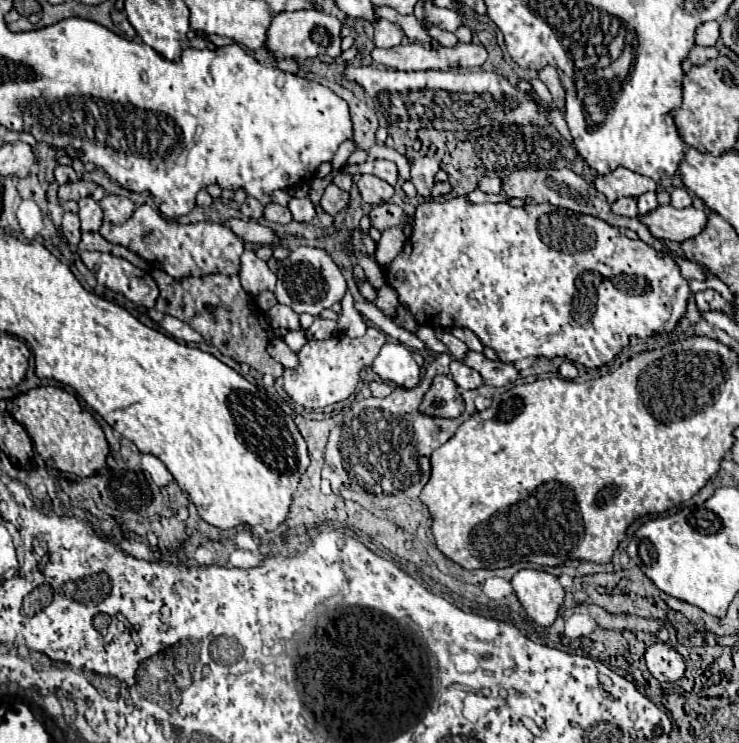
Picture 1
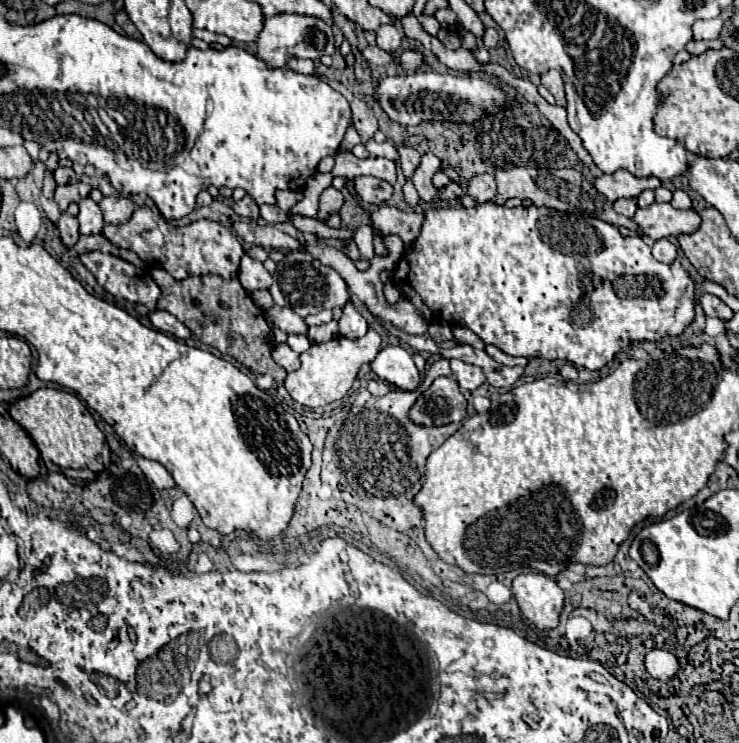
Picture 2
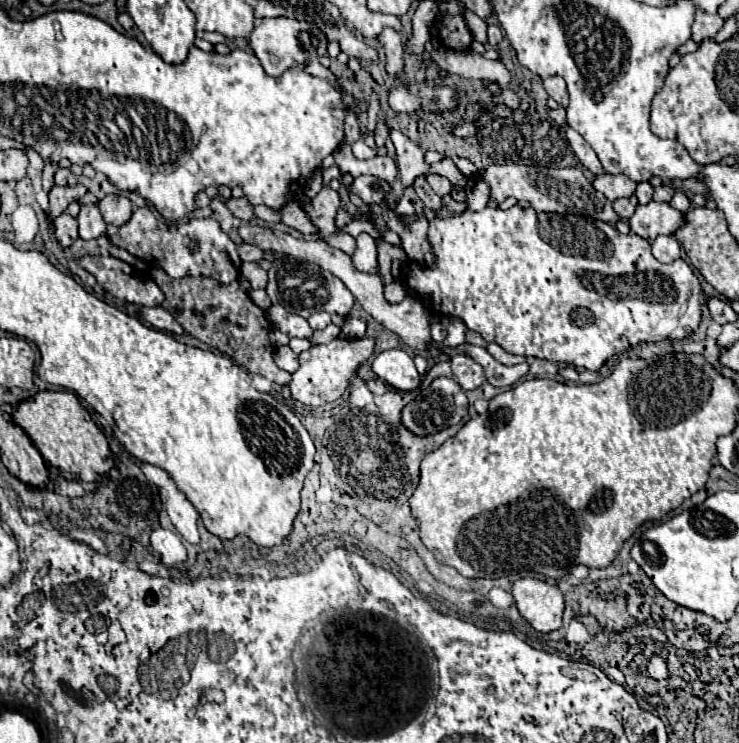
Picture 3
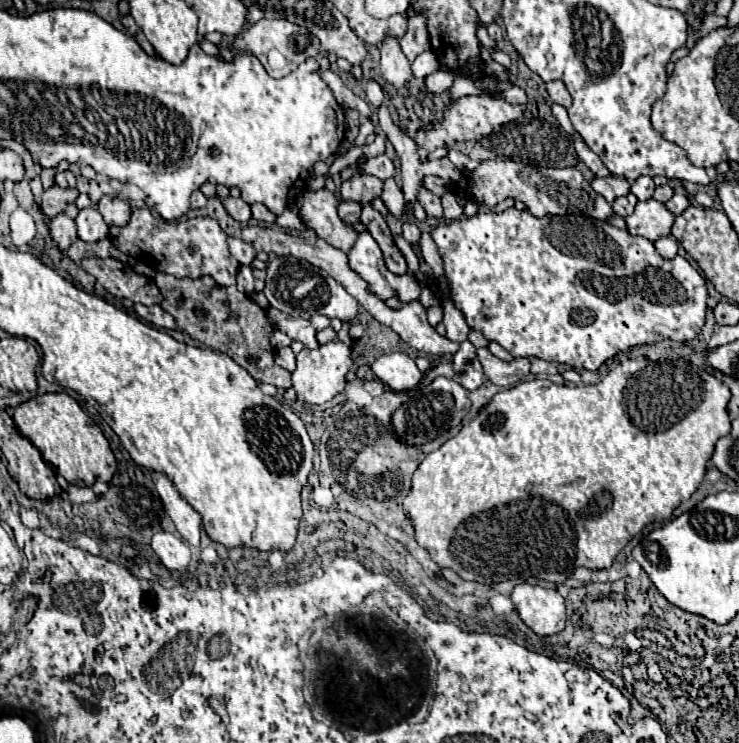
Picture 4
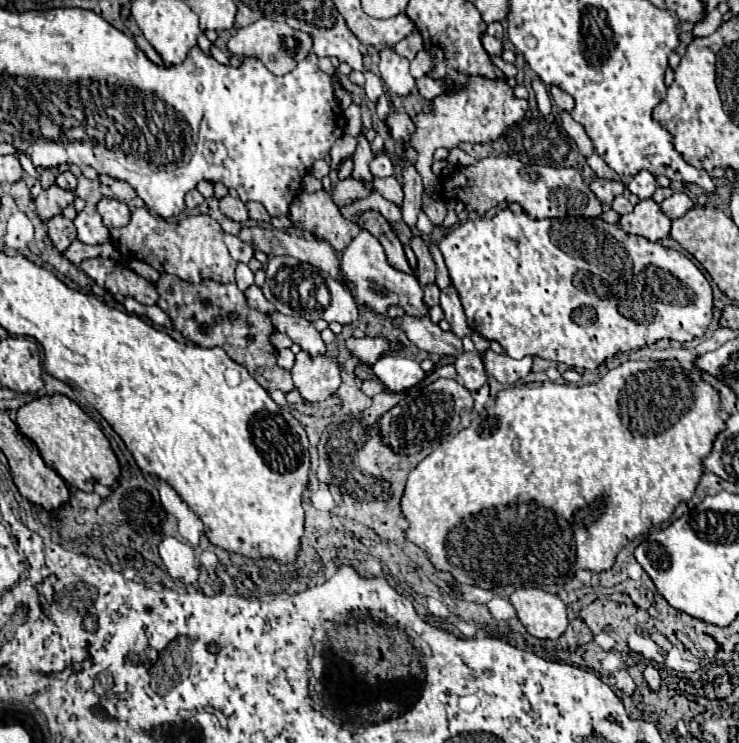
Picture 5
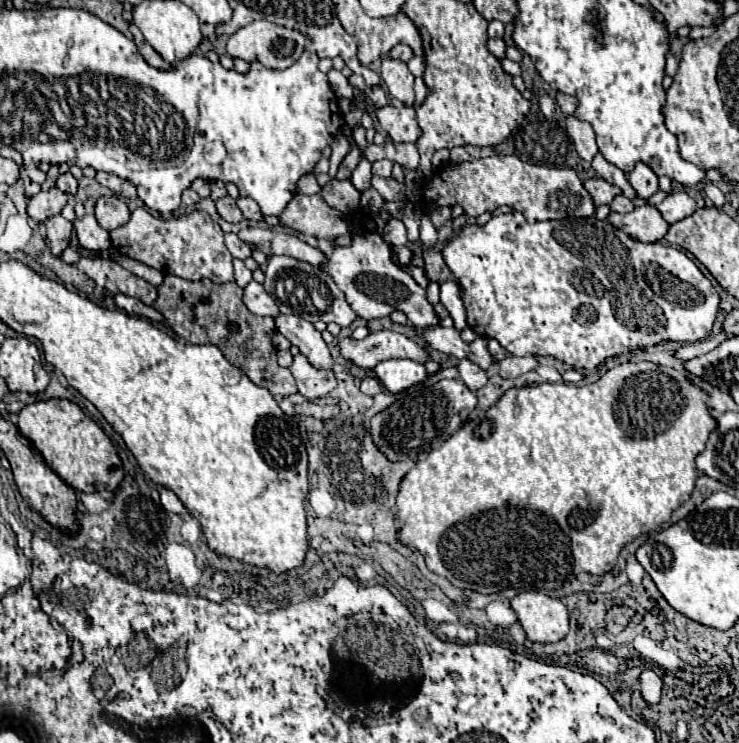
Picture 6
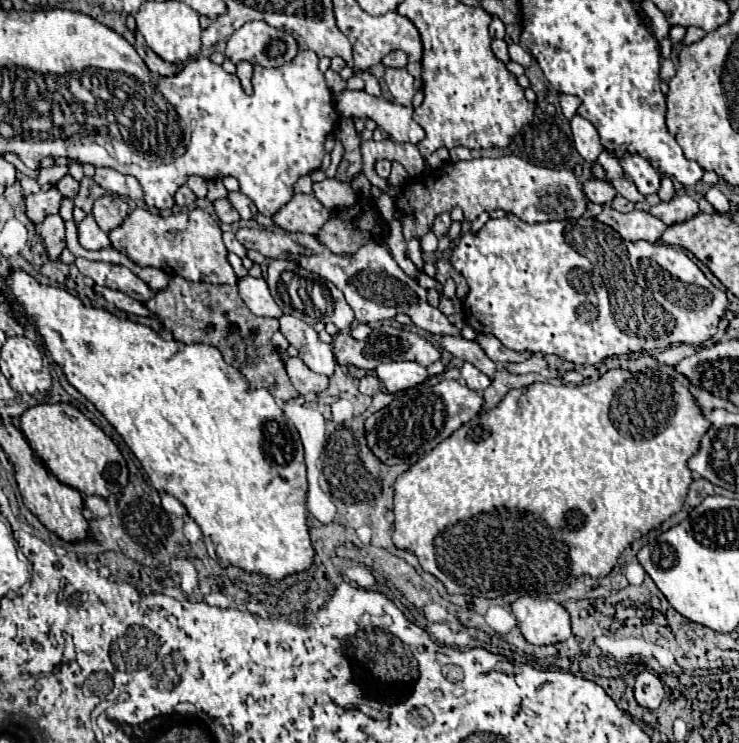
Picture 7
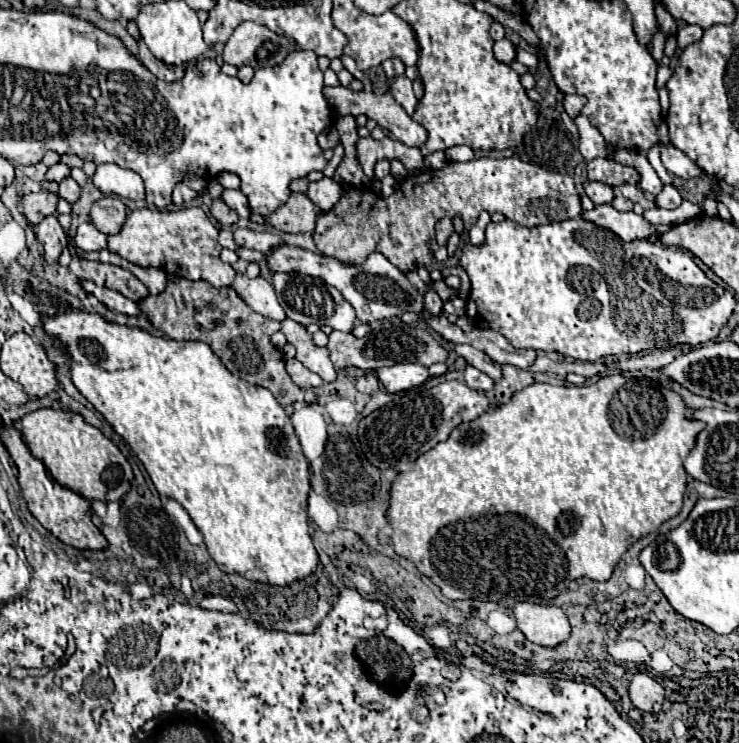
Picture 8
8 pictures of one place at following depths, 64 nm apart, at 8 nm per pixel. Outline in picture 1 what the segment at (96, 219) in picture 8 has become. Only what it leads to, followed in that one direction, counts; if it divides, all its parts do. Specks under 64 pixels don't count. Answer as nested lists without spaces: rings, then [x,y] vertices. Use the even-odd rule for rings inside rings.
[[[106,194],[100,200],[100,206],[104,210],[104,220],[112,224],[124,224],[136,210],[136,204],[130,198],[116,196],[116,194]]]

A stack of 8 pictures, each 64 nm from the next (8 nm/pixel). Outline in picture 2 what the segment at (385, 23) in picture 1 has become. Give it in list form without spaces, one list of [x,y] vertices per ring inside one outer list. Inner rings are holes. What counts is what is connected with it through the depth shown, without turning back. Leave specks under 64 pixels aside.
[[[382,24],[376,30],[376,44],[382,50],[394,52],[394,50],[400,48],[400,42],[402,42],[402,32],[400,32],[400,28],[396,24]]]

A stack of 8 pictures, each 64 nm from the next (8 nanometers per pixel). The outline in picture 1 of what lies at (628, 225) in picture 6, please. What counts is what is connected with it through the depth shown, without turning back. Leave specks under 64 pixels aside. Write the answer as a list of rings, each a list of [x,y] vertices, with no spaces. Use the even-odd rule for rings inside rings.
[[[658,206],[648,216],[640,216],[640,220],[656,238],[682,244],[684,240],[698,236],[706,228],[708,214],[704,210],[696,210],[694,206],[682,210],[672,206]]]

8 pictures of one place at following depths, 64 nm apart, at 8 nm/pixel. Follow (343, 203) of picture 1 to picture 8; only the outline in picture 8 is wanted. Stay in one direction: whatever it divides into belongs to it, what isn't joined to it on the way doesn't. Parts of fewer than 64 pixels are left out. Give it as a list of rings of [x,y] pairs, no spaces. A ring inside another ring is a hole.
[[[292,194],[290,200],[266,220],[282,232],[314,232],[320,214],[322,210],[306,194]]]

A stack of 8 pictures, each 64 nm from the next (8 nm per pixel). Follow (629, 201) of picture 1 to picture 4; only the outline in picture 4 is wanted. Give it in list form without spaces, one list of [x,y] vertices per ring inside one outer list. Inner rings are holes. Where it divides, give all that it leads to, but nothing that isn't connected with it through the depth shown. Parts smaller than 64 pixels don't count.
[[[616,198],[614,204],[612,204],[612,208],[614,208],[614,212],[616,212],[618,216],[622,216],[622,218],[626,218],[626,216],[630,216],[630,214],[634,212],[634,206],[630,206],[630,202],[628,202],[626,198]]]

